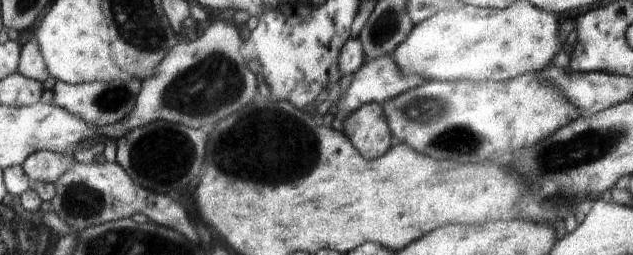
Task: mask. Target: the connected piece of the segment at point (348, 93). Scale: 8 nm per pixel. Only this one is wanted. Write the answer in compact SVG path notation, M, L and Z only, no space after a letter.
M392 54L383 55L383 57L378 57L377 59L367 59L365 63L361 66L361 69L353 75L353 81L349 83L349 87L345 89L345 93L342 93L338 105L337 117L344 119L355 109L359 109L361 105L367 103L385 103L387 100L392 100L393 97L397 97L417 85L423 84L425 81L423 77L418 75L409 75L405 73Z

